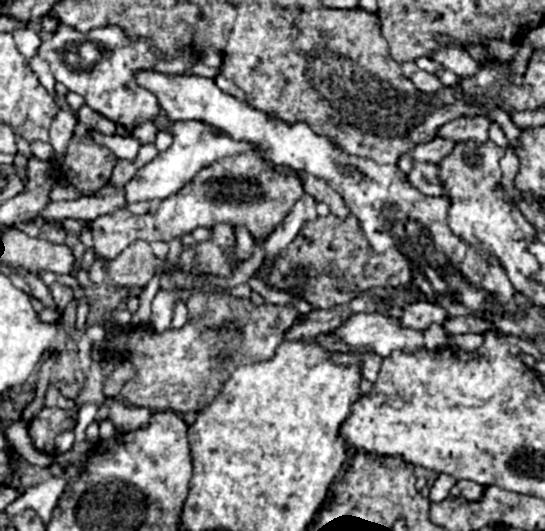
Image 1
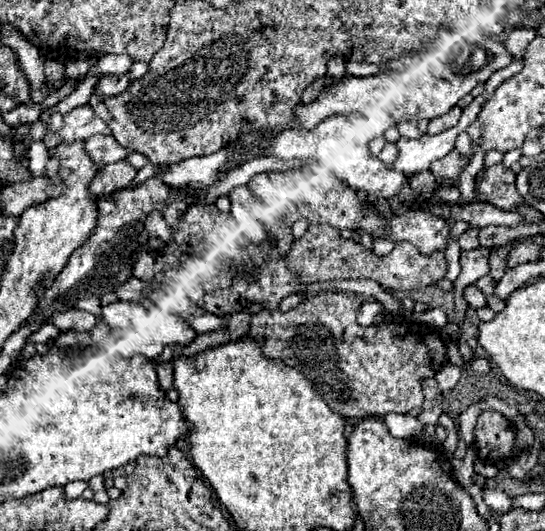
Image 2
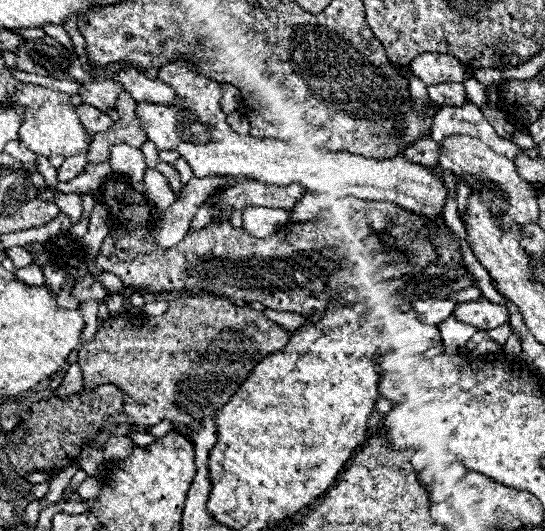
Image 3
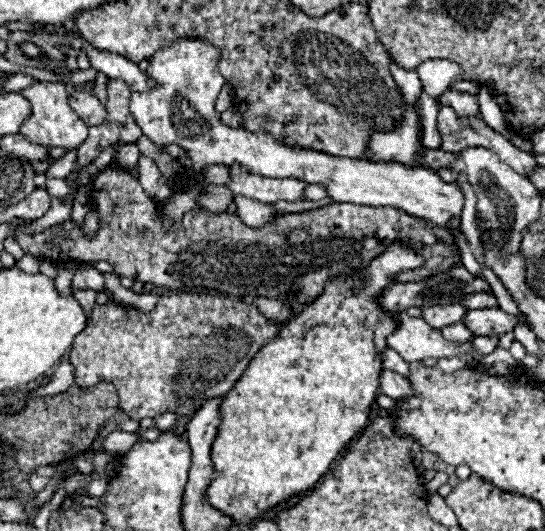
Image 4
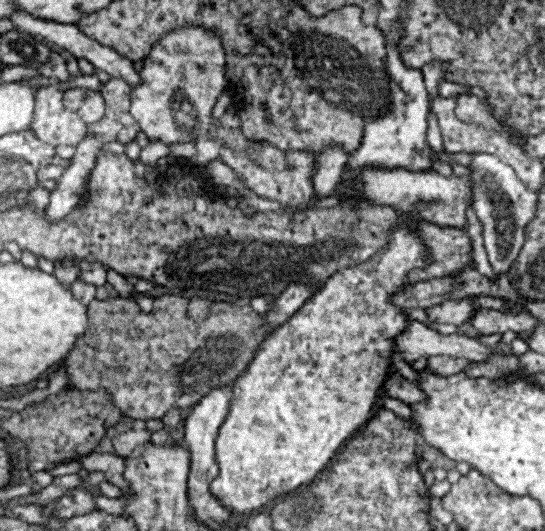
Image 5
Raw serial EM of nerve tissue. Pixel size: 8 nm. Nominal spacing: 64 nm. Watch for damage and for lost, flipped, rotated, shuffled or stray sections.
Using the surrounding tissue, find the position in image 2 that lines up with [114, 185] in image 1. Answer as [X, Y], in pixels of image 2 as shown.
[426, 189]

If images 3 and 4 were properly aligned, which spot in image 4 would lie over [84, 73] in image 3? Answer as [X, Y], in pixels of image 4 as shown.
[80, 66]

